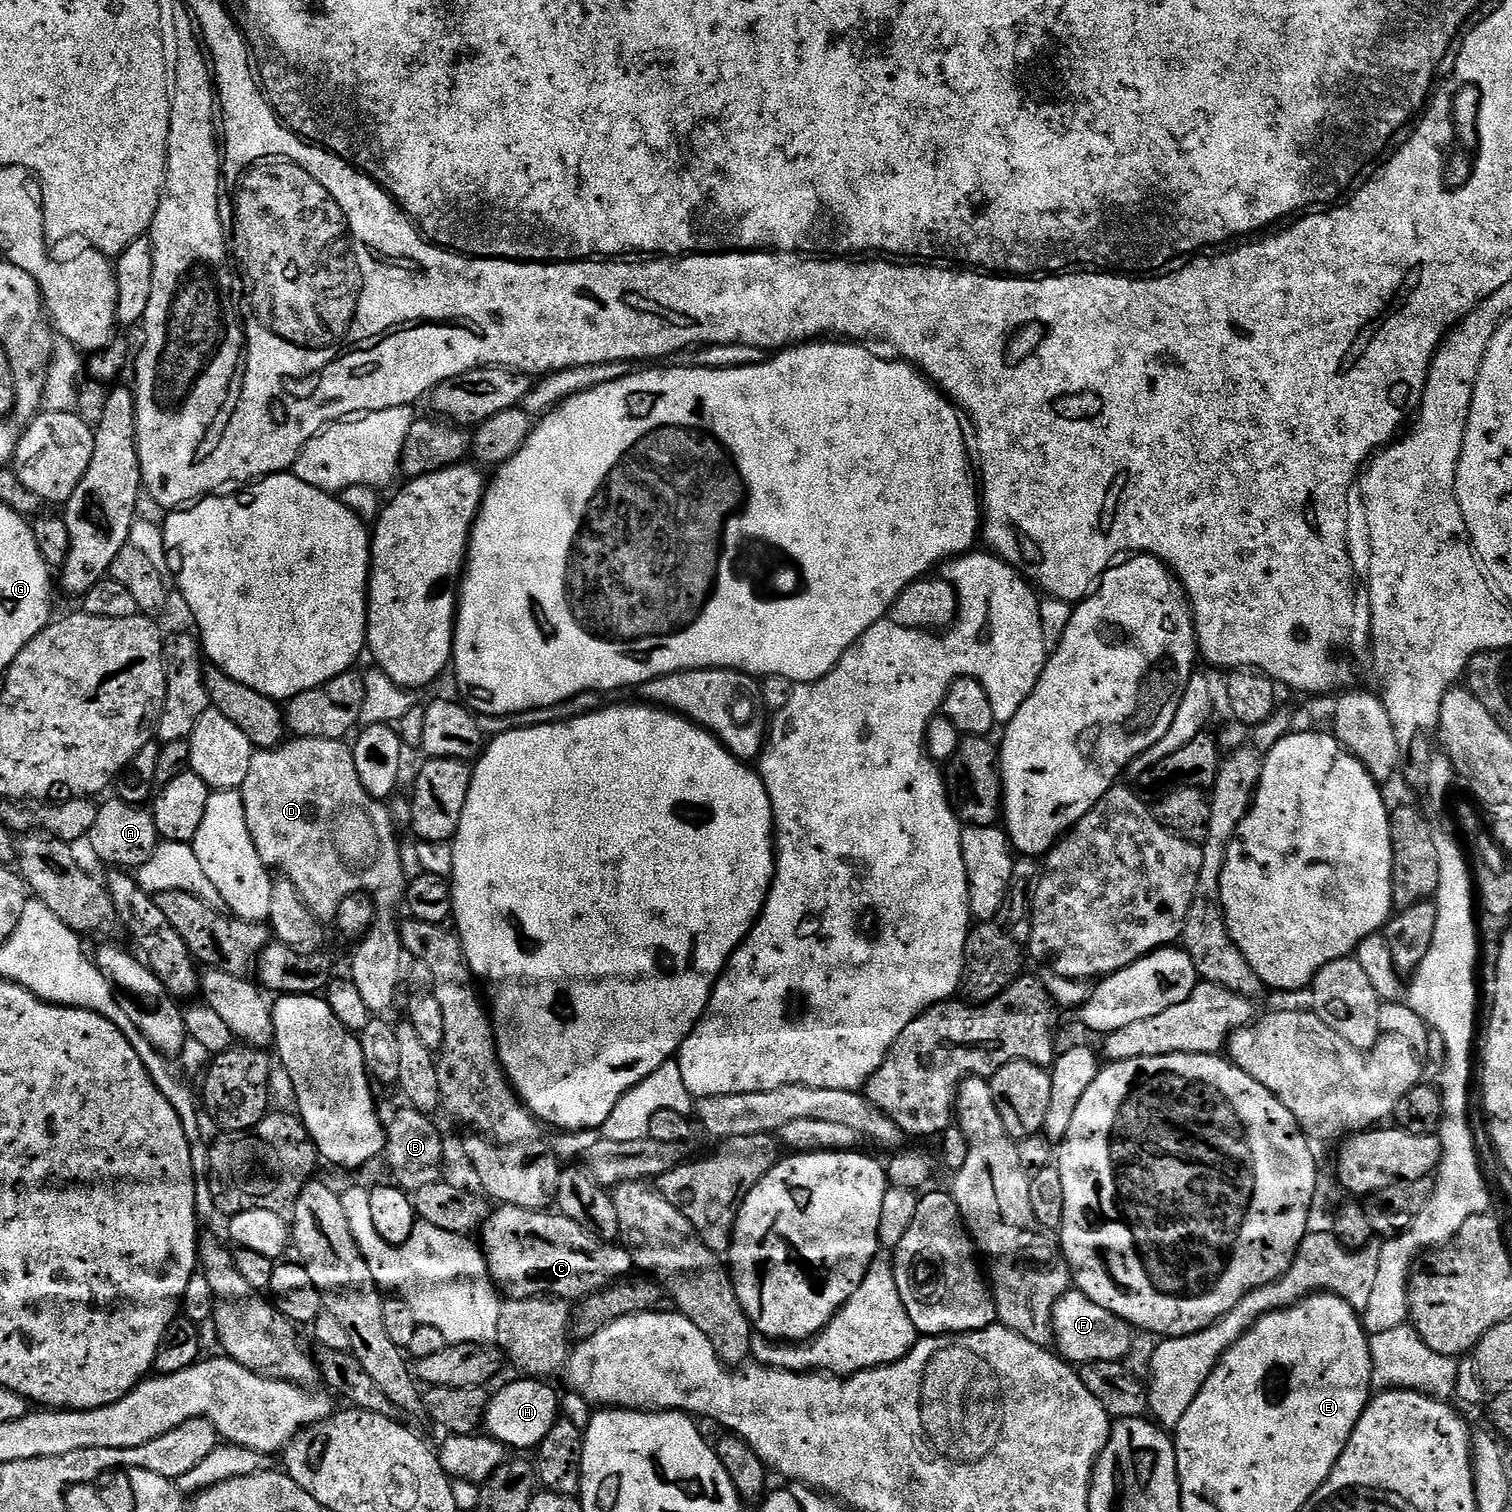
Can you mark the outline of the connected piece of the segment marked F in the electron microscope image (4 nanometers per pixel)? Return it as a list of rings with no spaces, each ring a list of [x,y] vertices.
[[[1078,1290],[1064,1292],[1052,1311],[1052,1335],[1059,1355],[1065,1361],[1079,1366],[1099,1360],[1123,1361],[1132,1348],[1133,1329],[1110,1310],[1098,1306]]]

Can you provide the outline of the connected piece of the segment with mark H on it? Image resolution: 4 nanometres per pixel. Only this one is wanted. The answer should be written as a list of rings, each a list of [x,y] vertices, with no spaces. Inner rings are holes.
[[[516,1378],[489,1397],[483,1411],[485,1433],[509,1449],[532,1450],[553,1428],[560,1414],[560,1396],[540,1378]]]

